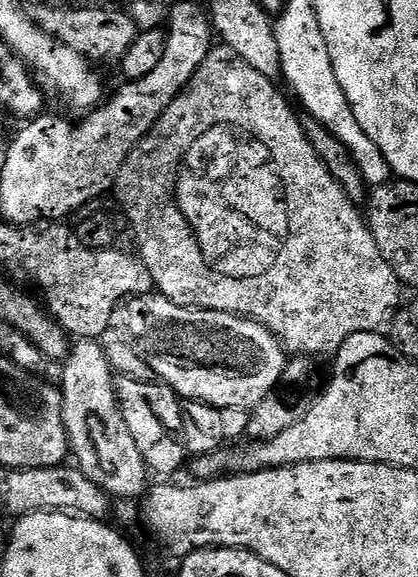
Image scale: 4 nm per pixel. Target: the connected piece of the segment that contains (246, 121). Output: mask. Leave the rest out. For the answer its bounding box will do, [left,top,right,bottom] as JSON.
[114,44,402,359]

